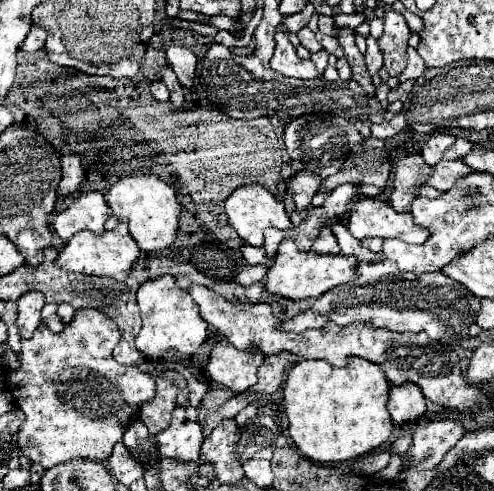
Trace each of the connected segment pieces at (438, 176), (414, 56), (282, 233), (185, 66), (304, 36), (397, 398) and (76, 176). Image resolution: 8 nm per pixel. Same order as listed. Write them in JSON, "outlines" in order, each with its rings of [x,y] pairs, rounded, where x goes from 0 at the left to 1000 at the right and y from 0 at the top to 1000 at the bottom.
{"outlines":[[[[923,322],[923,326],[891,326],[883,338],[879,338],[879,350],[874,358],[866,358],[862,375],[883,383],[883,387],[911,387],[919,379],[919,367],[943,358],[955,342],[947,342],[935,322]]],[[[826,98],[826,134],[822,134],[822,143],[806,155],[806,163],[818,167],[818,163],[826,163],[826,159],[850,159],[858,147],[862,147],[858,122],[846,114],[846,106],[842,106],[838,98]]],[[[543,464],[534,473],[534,513],[538,513],[538,525],[551,525],[559,517],[559,505],[567,497],[571,485],[591,485],[591,468],[559,468],[559,464]]],[[[340,94],[336,98],[336,118],[340,118],[340,130],[348,134],[348,143],[356,147],[360,163],[377,179],[389,179],[393,138],[397,138],[393,106],[385,98],[368,98],[368,94]]],[[[623,53],[603,65],[603,81],[607,81],[607,90],[611,90],[615,98],[623,98],[628,106],[648,106],[648,102],[652,102],[652,94],[644,90],[636,65],[632,65]]],[[[830,778],[789,782],[785,839],[798,864],[842,855],[862,843],[862,811],[854,807],[854,794],[842,782],[830,782]]],[[[146,305],[126,310],[126,367],[117,379],[117,399],[138,399],[158,387],[162,367],[170,363],[170,346],[162,338],[162,318]]]]}

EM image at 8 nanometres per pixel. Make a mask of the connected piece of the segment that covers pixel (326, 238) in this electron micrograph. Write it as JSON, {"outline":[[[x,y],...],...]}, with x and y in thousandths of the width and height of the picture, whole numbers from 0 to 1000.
{"outline":[[[648,464],[648,477],[632,493],[632,509],[644,517],[688,517],[688,501],[668,464]]]}

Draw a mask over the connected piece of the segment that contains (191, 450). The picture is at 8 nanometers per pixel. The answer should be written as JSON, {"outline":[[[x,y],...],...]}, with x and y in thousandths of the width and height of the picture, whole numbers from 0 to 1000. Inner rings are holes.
{"outline":[[[356,831],[348,859],[336,876],[316,888],[320,921],[328,933],[356,933],[368,941],[401,937],[405,908],[413,900],[401,859],[389,859],[372,847],[372,831]]]}

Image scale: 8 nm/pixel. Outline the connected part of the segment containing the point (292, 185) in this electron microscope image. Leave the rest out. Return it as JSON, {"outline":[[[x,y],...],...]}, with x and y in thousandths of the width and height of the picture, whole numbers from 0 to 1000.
{"outline":[[[607,346],[595,358],[587,358],[583,367],[575,367],[579,387],[591,395],[599,424],[603,428],[619,428],[632,415],[632,403],[640,395],[640,387],[648,383],[652,363],[628,346]]]}

